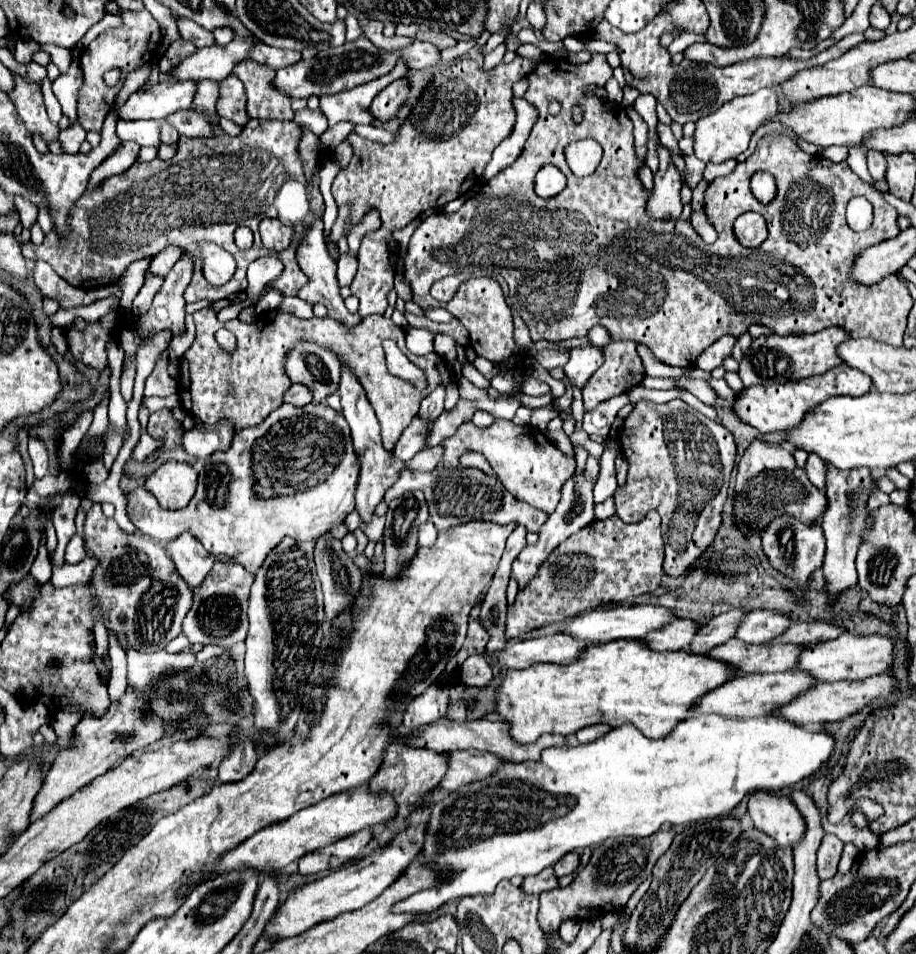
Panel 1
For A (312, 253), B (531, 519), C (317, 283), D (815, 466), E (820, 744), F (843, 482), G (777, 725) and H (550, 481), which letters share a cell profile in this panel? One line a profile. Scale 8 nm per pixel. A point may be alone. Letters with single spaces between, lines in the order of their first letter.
A C
B
D
E G
F
H

